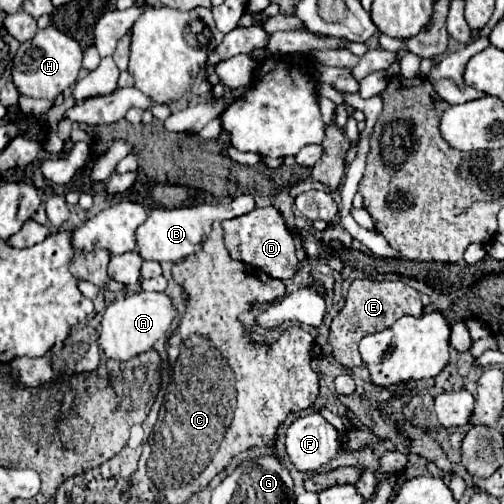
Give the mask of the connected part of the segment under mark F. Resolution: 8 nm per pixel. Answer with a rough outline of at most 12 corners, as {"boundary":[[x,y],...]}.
{"boundary":[[322,414],[296,418],[286,452],[298,470],[340,454],[338,430]]}

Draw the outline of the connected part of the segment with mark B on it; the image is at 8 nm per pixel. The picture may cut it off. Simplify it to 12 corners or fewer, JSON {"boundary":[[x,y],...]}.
{"boundary":[[230,204],[154,208],[136,230],[144,260],[178,262],[202,250],[216,220],[254,210]]}

